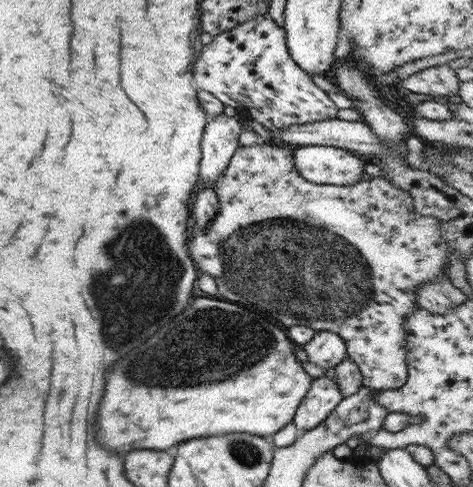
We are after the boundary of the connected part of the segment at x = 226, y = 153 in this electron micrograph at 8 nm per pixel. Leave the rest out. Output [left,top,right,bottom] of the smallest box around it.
[199,113,244,191]

